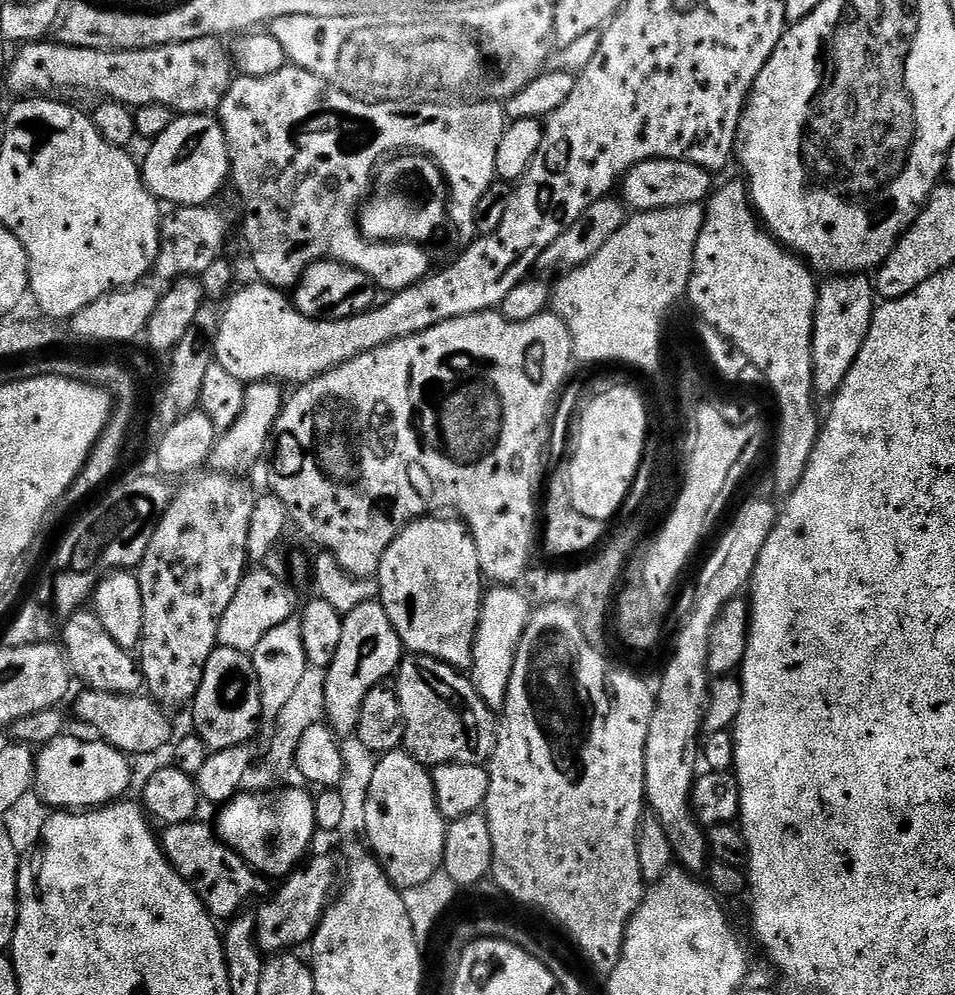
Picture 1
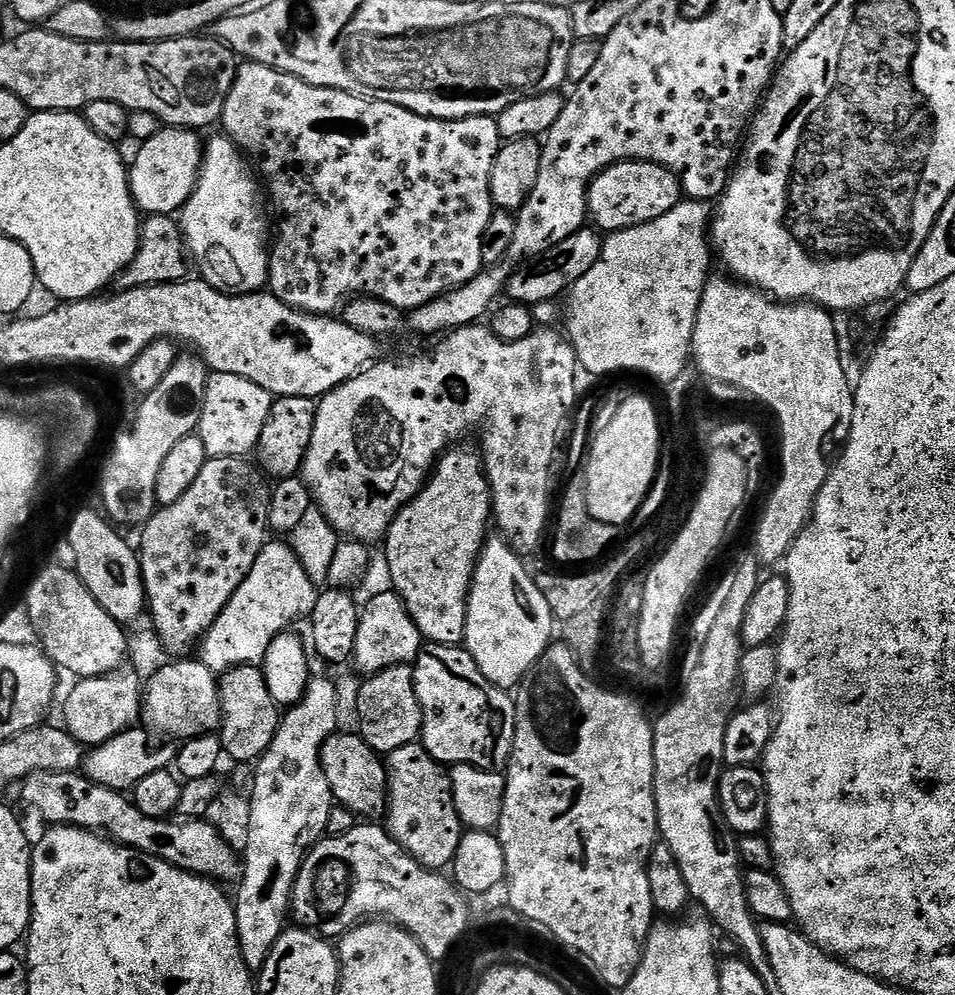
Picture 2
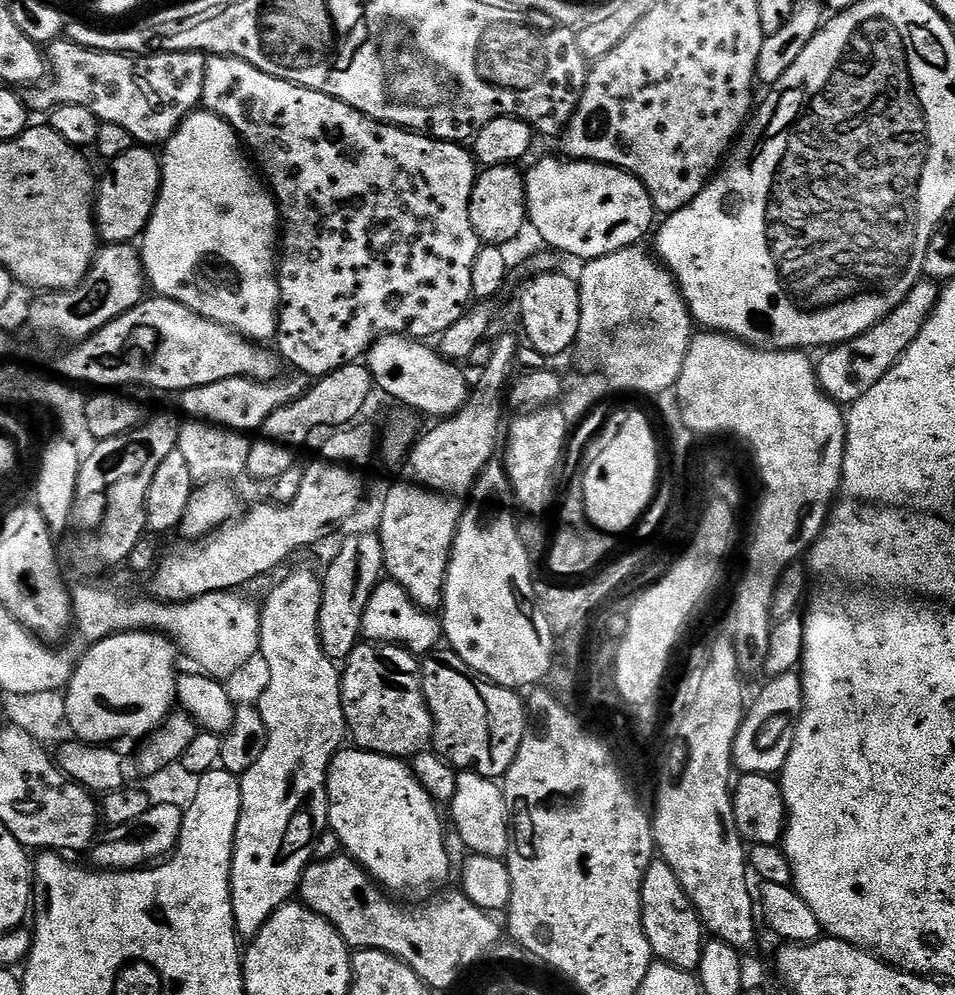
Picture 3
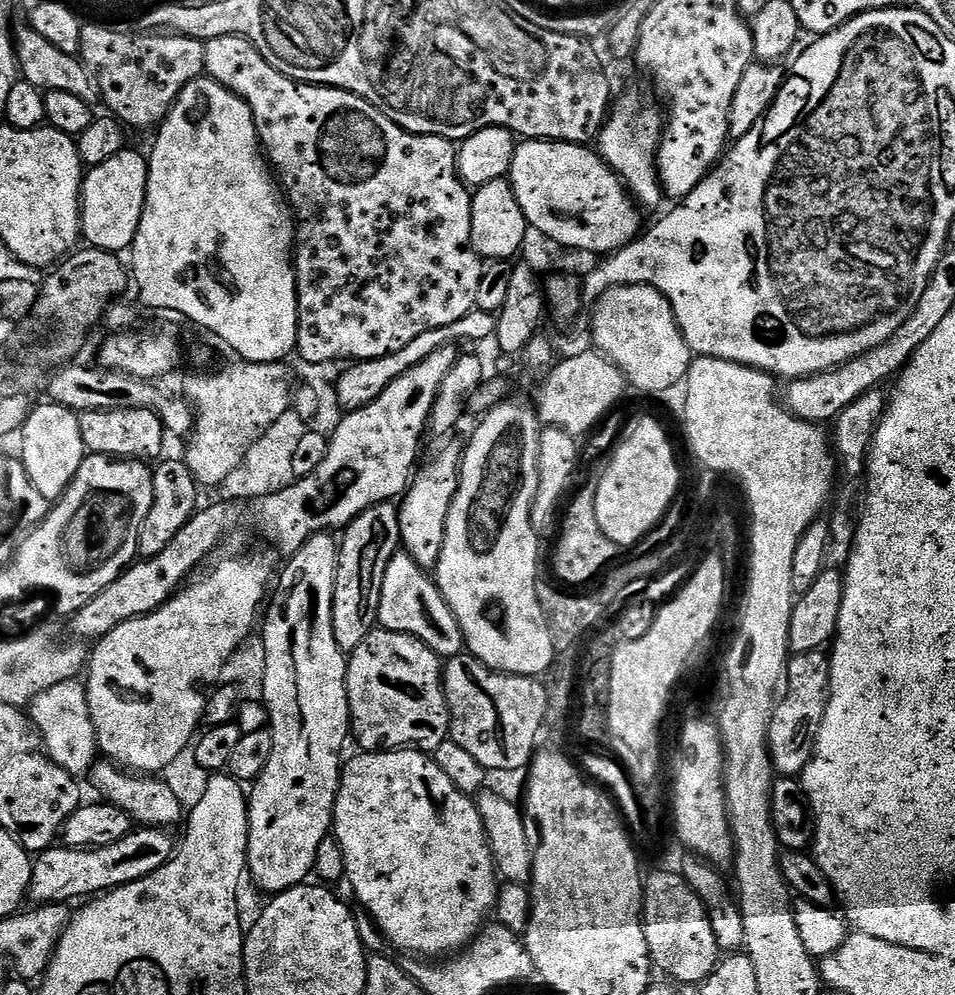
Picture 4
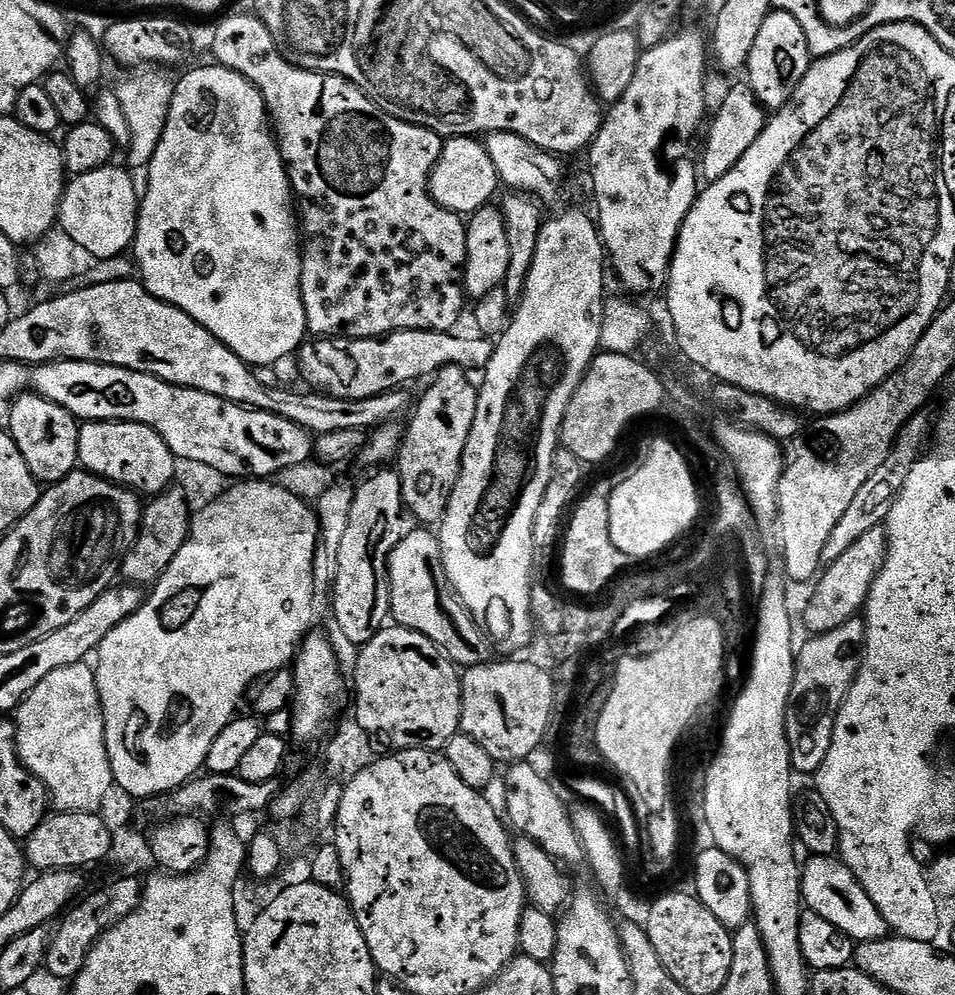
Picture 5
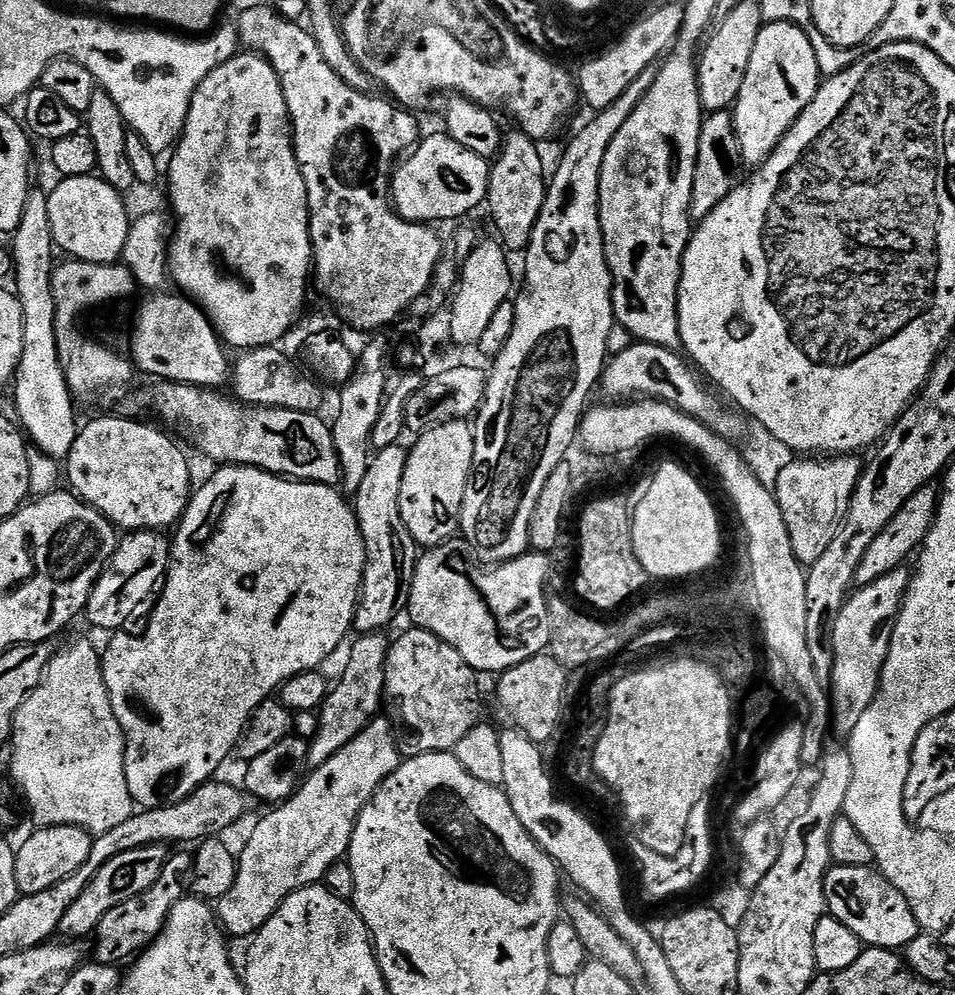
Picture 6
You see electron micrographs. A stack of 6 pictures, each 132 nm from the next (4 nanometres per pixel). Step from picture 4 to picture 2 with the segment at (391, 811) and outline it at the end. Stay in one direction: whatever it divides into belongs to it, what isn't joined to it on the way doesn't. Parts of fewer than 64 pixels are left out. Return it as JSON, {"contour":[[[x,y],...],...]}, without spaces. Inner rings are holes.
{"contour":[[[333,734],[320,747],[320,769],[332,791],[332,799],[341,808],[360,818],[376,818],[388,802],[388,776],[384,760],[356,734]]]}

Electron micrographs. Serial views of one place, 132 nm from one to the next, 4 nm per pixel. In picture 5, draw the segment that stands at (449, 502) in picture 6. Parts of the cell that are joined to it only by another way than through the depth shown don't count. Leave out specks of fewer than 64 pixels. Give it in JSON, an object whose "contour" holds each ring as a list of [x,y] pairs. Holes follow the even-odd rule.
{"contour":[[[447,367],[440,369],[431,377],[428,389],[420,401],[415,401],[414,411],[411,413],[412,421],[408,428],[403,429],[400,450],[398,453],[398,471],[405,509],[412,512],[420,519],[424,526],[436,526],[444,519],[448,503],[452,497],[452,491],[456,485],[456,479],[460,476],[460,463],[466,450],[466,442],[470,438],[470,430],[474,426],[474,414],[478,410],[478,398],[480,397],[477,385],[472,385],[473,378],[467,371],[460,367]]]}

